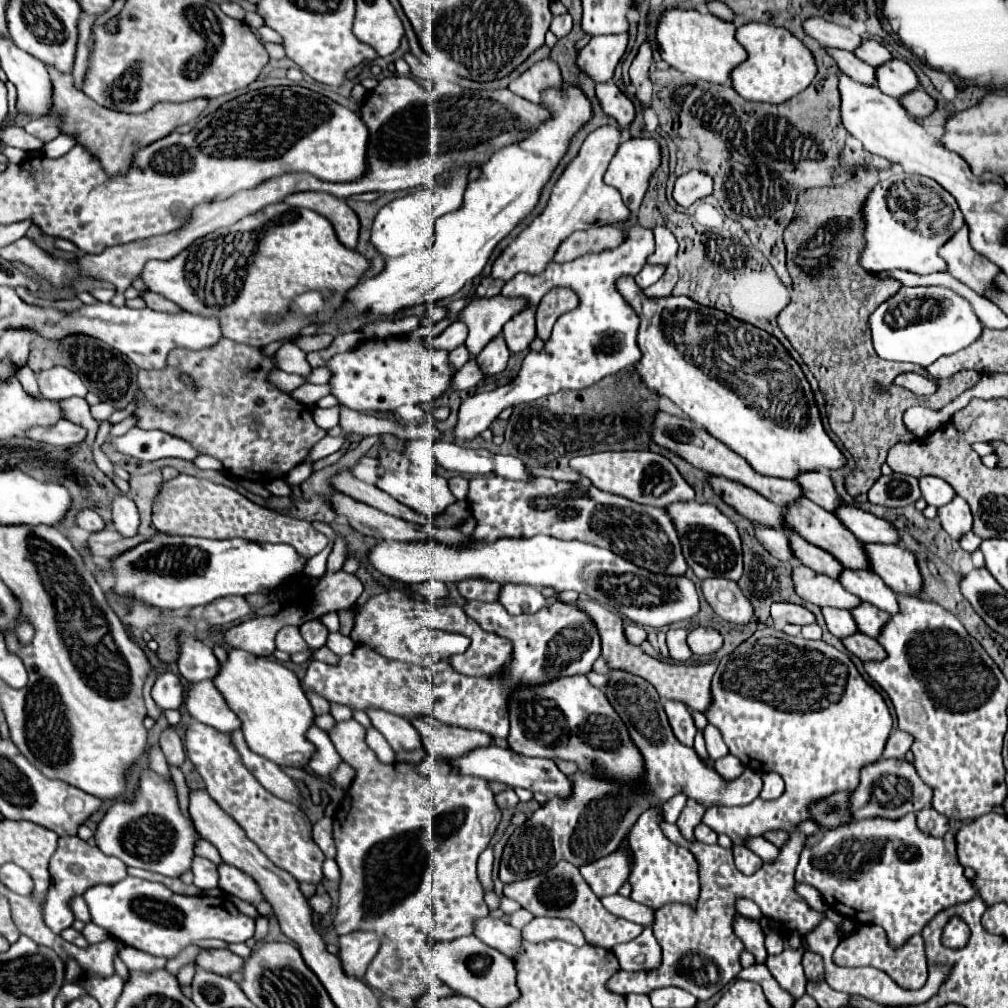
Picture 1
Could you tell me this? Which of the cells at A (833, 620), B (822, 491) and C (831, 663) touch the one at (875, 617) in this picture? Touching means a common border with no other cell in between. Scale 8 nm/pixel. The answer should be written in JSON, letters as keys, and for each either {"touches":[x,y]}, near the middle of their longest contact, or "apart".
{"A":{"touches":[854,620]},"B":"apart","C":"apart"}

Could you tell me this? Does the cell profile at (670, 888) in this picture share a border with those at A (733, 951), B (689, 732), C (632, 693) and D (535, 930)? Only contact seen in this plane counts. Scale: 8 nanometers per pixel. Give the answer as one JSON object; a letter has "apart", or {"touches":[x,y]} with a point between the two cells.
{"A":{"touches":[697,869]},"B":"apart","C":{"touches":[640,816]},"D":"apart"}

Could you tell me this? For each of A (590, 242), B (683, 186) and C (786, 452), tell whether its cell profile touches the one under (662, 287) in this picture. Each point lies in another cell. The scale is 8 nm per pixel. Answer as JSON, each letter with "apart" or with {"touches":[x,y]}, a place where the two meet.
{"A":"apart","B":"apart","C":{"touches":[654,298]}}

